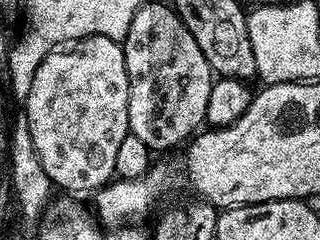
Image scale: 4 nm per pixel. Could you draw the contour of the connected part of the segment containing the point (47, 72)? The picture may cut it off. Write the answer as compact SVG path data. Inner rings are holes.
M88 36L62 50L48 51L30 80L25 121L52 185L67 192L94 193L110 184L117 149L129 135L131 95L122 43Z

